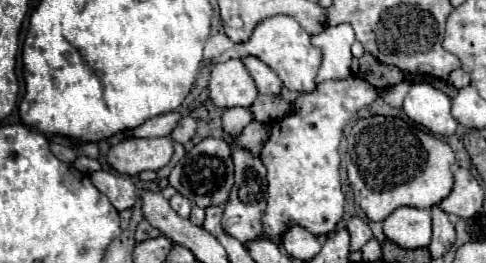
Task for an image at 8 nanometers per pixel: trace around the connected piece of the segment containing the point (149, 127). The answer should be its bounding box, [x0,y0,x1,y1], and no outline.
[132,112,184,138]

